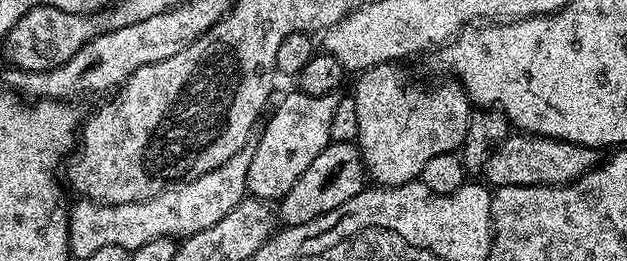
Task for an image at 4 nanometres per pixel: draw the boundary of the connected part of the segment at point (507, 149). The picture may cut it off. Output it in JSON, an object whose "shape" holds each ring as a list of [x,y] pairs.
{"shape":[[[510,135],[490,155],[490,163],[482,170],[482,177],[489,186],[501,185],[569,185],[595,169],[602,160],[601,150],[578,143],[566,143],[553,137],[535,135]]]}

